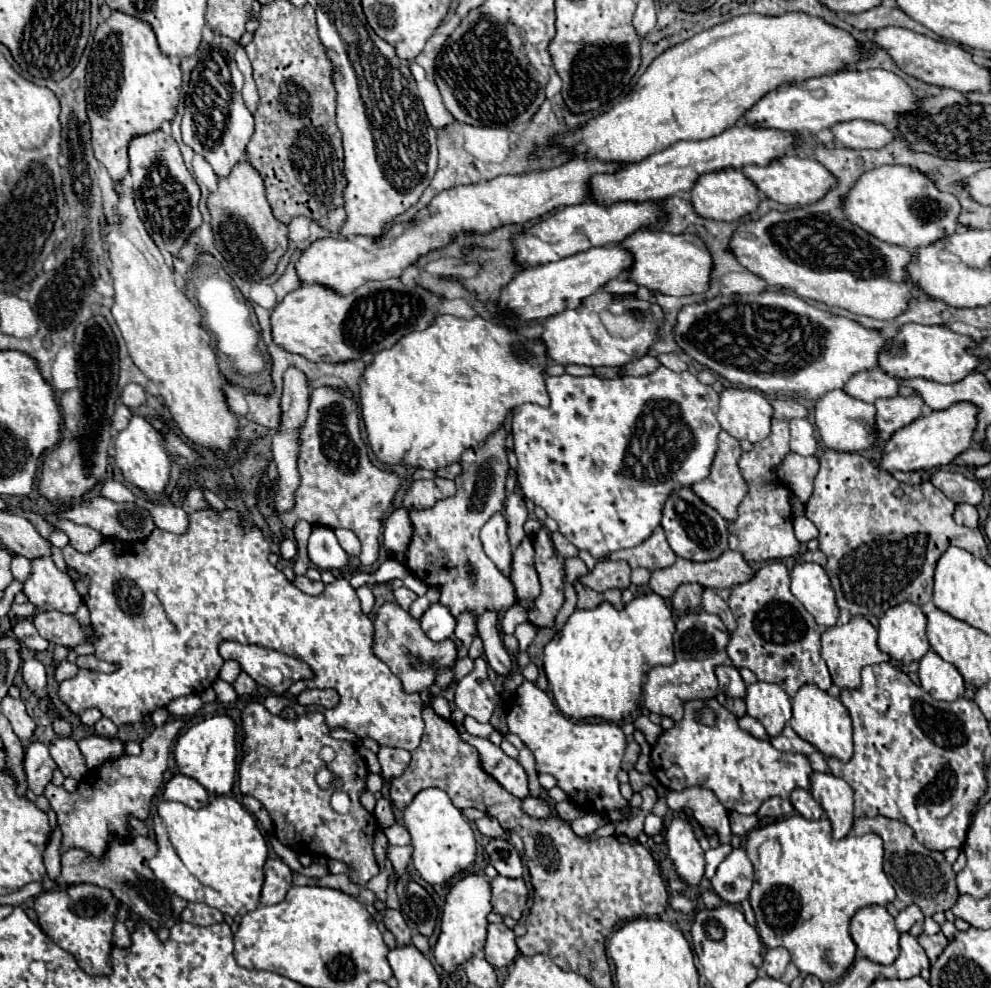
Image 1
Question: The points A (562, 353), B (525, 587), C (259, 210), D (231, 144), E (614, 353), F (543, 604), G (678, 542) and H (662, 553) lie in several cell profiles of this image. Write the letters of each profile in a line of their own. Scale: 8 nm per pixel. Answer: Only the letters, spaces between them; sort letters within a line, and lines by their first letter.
A E
B
C
D
F
G
H

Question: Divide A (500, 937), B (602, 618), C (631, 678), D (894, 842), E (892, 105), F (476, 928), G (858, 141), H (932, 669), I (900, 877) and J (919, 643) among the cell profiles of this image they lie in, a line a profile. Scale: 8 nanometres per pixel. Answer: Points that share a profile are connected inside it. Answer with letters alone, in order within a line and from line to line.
A
B C
D I
E
F
G
H
J

